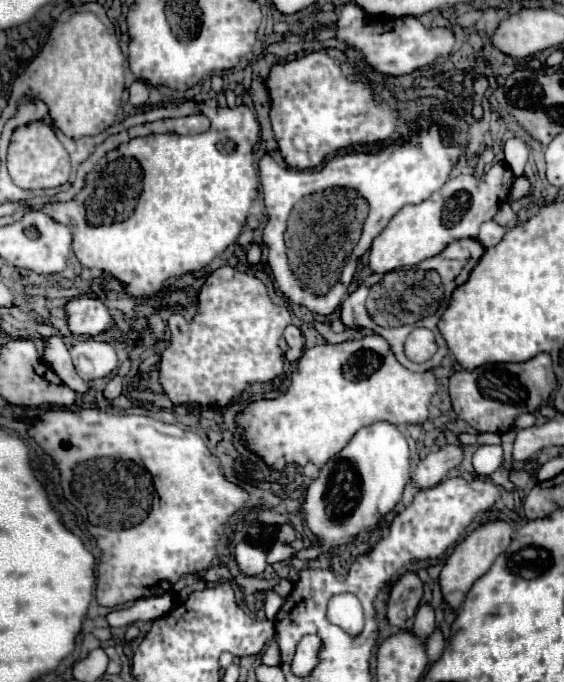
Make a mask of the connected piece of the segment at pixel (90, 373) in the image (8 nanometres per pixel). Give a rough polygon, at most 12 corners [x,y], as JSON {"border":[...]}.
{"border":[[96,339],[70,349],[76,373],[86,381],[118,367],[114,345]]}

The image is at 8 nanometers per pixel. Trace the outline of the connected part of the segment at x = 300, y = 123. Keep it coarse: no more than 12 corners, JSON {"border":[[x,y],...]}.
{"border":[[326,51],[274,65],[272,129],[292,169],[388,139],[396,111]]}

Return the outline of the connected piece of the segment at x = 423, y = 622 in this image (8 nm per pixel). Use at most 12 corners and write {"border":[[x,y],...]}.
{"border":[[422,603],[416,613],[414,633],[428,639],[434,631],[434,607]]}

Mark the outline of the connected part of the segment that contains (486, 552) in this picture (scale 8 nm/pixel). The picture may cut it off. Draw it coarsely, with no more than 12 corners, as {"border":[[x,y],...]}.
{"border":[[502,519],[480,523],[450,553],[440,587],[460,607],[512,539]]}

